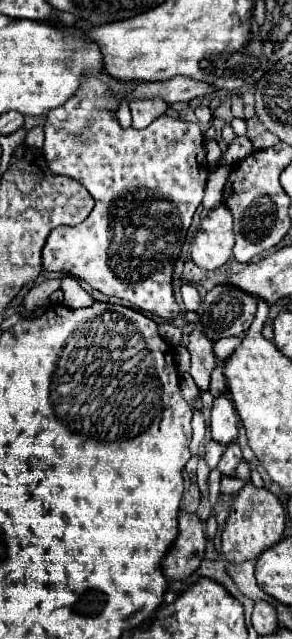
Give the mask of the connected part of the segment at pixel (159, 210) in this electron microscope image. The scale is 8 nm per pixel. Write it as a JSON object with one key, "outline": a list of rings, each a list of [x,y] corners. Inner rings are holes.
{"outline":[[[84,77],[80,89],[64,105],[52,109],[46,117],[44,157],[50,169],[80,181],[80,185],[88,189],[96,203],[86,221],[76,227],[56,227],[48,235],[42,249],[44,269],[70,273],[104,295],[130,301],[138,309],[150,311],[162,319],[176,319],[178,303],[172,295],[172,269],[184,245],[192,215],[202,201],[210,173],[204,153],[204,135],[198,123],[188,123],[170,115],[158,117],[154,123],[140,131],[134,127],[122,129],[114,113],[111,113],[118,109],[114,107],[117,105],[111,104],[117,102],[117,97],[104,79]],[[162,197],[166,197],[170,203],[162,203]]]}

